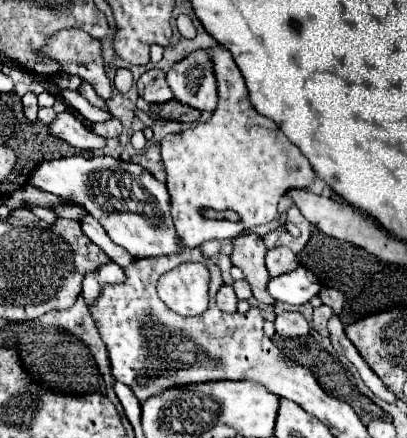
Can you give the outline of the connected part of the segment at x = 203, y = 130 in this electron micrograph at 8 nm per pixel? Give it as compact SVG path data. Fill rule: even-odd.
M210 48L216 80L218 80L218 108L214 110L212 118L204 124L196 124L180 134L168 134L162 140L162 160L166 166L166 186L172 198L172 216L178 230L178 238L184 246L200 246L206 240L214 238L234 238L236 230L244 232L258 224L272 222L276 218L278 200L292 188L306 188L314 178L314 170L310 162L298 146L294 146L286 134L276 126L274 120L258 114L250 104L246 80L238 70L232 54L226 48ZM200 208L214 208L214 210L236 210L240 214L240 222L224 222L224 220L206 220L200 216Z

